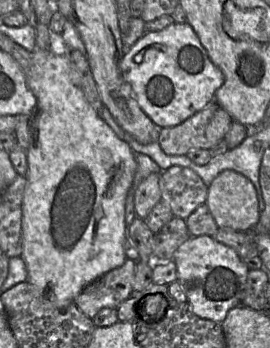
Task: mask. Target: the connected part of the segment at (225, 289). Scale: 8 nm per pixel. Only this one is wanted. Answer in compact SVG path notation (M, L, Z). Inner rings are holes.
M211 236L190 237L176 250L172 261L176 265L177 281L183 286L186 302L198 317L222 323L228 311L242 302L249 269L233 248Z

